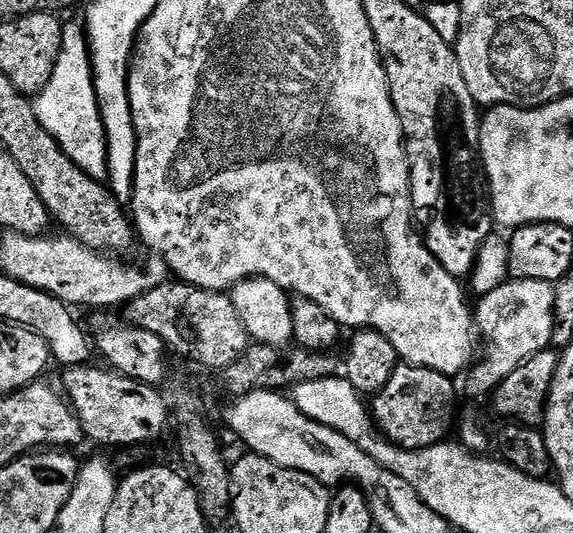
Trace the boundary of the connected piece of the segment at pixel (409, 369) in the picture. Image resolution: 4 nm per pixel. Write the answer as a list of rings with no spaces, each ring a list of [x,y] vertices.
[[[400,363],[392,379],[373,398],[374,405],[372,401],[377,432],[402,449],[427,449],[443,444],[454,425],[454,384],[444,373]]]

